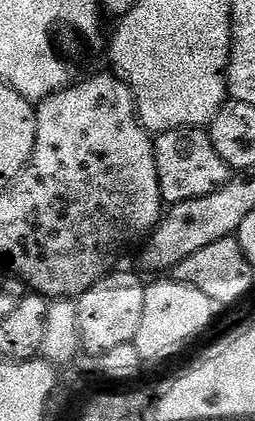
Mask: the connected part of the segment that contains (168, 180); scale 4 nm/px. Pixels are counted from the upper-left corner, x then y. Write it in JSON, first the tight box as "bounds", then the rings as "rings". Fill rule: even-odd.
{"bounds":[154,127,232,206],"rings":[[[205,127],[177,128],[157,133],[154,153],[160,178],[160,194],[163,201],[170,206],[204,198],[217,188],[223,188],[232,175],[232,170],[226,165],[224,158],[216,154],[216,146],[212,146],[212,138]]]}

